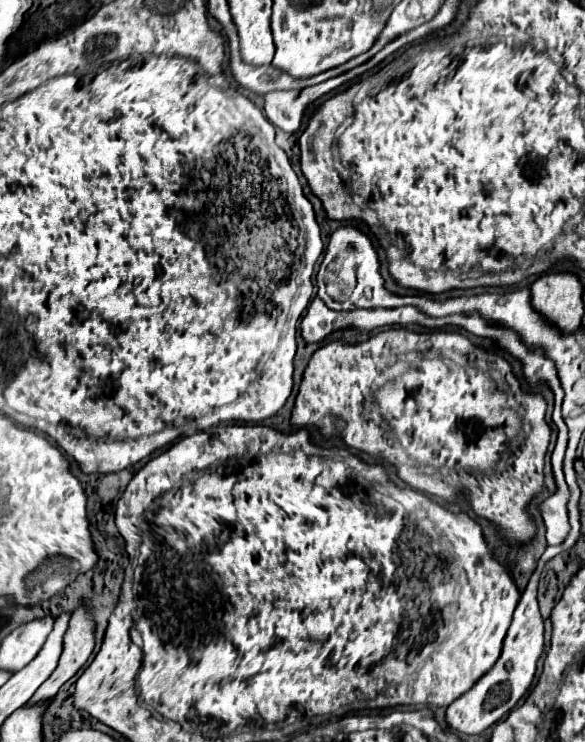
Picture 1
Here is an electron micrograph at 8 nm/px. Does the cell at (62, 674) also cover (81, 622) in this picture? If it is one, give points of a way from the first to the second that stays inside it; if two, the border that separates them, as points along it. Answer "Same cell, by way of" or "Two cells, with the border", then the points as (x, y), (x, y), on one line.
Same cell, by way of (70, 648)

